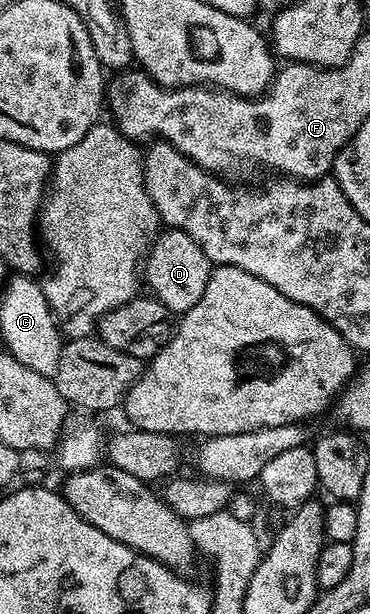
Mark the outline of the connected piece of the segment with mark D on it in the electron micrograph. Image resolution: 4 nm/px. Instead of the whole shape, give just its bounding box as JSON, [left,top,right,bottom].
[143,228,211,312]

